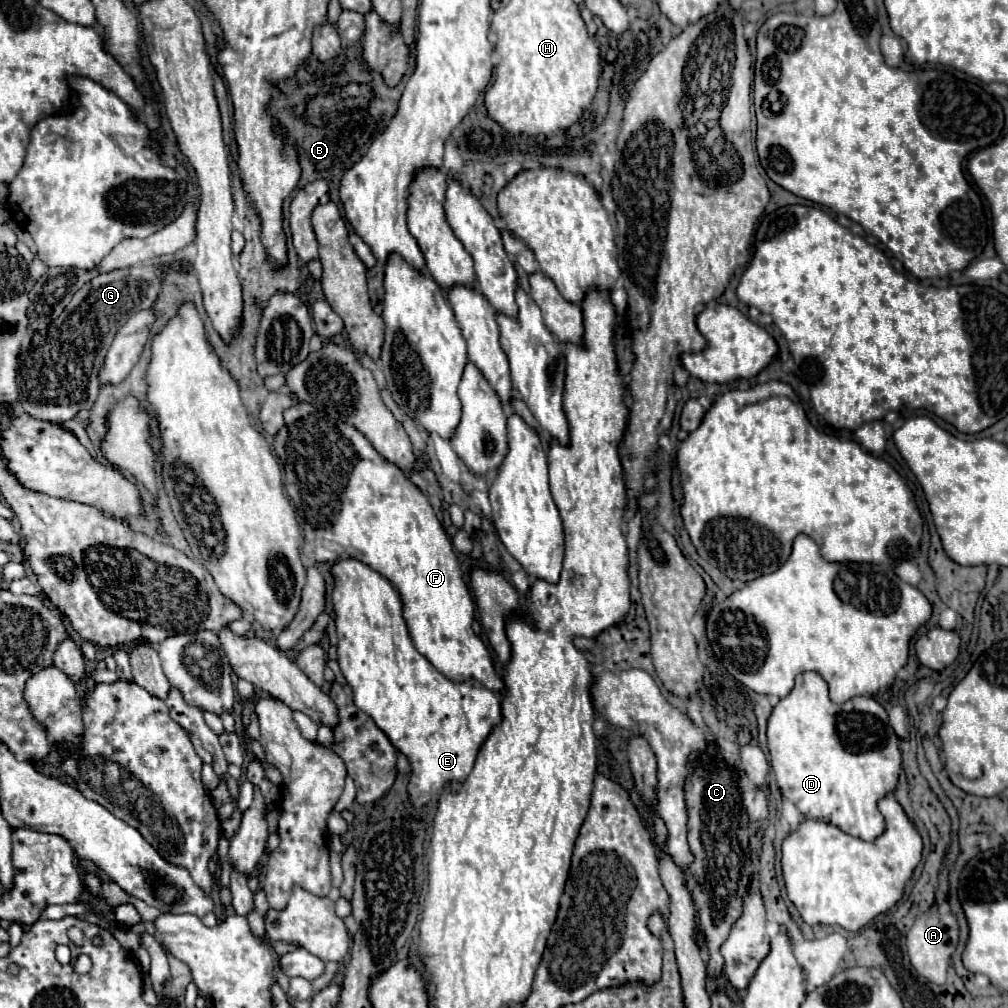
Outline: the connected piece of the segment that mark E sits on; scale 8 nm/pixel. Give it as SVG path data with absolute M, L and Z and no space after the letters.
M339 559L331 567L331 575L331 603L339 639L339 667L353 691L355 705L365 711L375 721L375 725L391 739L391 743L411 761L413 773L409 779L409 797L417 807L423 807L437 793L441 793L447 783L457 789L473 769L481 743L489 735L491 727L501 721L501 701L475 679L453 681L445 677L415 649L407 631L407 623L403 619L401 595L387 577L357 559Z

